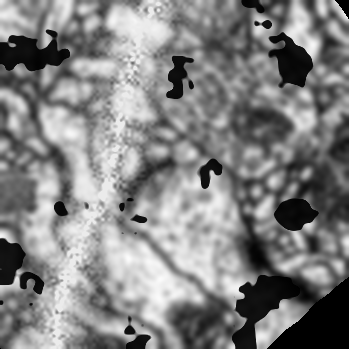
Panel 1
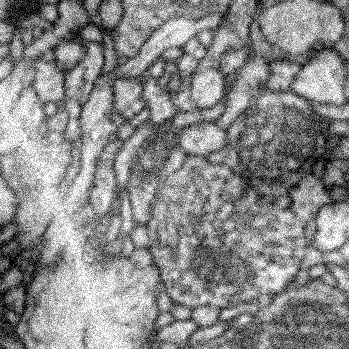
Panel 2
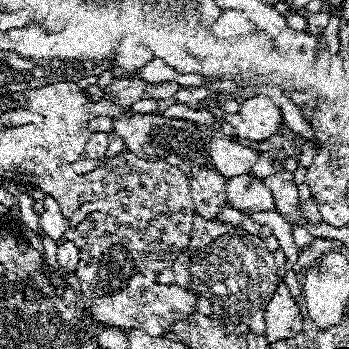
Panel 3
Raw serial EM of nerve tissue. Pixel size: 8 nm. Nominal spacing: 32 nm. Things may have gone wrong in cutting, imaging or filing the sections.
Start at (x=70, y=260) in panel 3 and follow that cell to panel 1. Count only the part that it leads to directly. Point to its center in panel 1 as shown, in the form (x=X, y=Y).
(x=278, y=180)

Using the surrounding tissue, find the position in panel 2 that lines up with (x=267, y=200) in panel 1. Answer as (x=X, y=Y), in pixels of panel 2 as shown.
(x=184, y=326)

